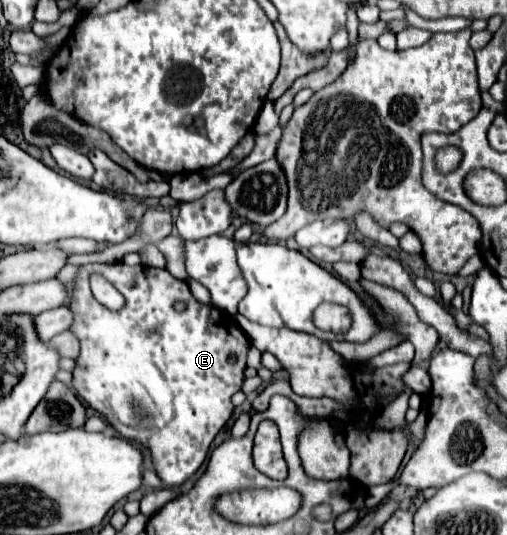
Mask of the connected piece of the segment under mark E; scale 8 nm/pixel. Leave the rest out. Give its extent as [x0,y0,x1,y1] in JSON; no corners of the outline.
[68,262,250,488]

